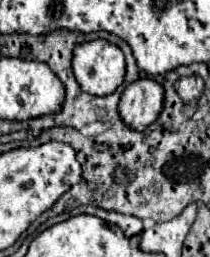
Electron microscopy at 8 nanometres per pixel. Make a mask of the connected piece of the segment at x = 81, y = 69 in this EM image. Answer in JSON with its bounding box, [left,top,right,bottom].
[73,40,125,96]

